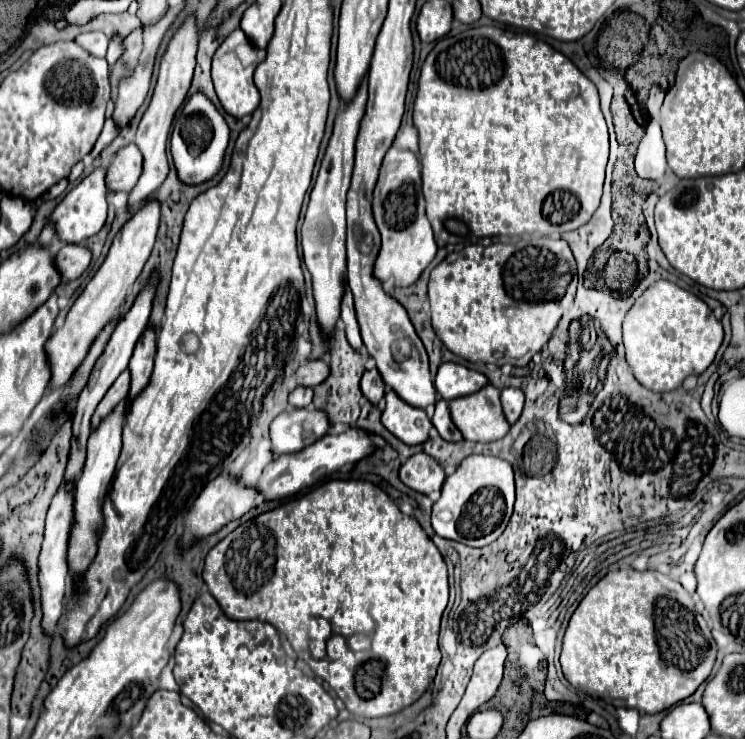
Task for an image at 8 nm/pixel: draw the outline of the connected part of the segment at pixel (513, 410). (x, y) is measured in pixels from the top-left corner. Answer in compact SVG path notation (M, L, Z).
M516 387L502 389L502 407L504 407L506 419L510 423L516 423L522 415L522 409L524 409L524 391L516 389Z

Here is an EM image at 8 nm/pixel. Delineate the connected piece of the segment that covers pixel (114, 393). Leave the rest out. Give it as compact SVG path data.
M128 369L114 381L114 385L108 389L108 393L104 395L104 399L100 401L100 405L96 407L96 413L92 417L92 429L96 429L116 407L120 401L124 401L124 395L128 395L128 385L130 385L130 375Z

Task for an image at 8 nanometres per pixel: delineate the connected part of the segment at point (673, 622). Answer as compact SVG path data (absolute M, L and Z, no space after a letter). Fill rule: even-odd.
M636 569L610 571L608 575L604 575L588 591L588 595L580 601L580 605L576 607L576 611L570 617L568 629L566 629L564 639L562 639L562 655L560 655L562 673L564 673L564 677L568 679L568 683L574 689L603 700L622 699L622 701L626 701L628 707L634 707L640 713L658 713L658 711L664 711L664 709L672 707L674 703L686 699L686 697L690 697L698 689L698 685L708 679L708 675L710 675L710 671L714 667L714 661L716 661L716 643L714 643L714 639L710 635L710 629L706 627L704 619L694 615L694 603L692 603L690 595L682 589L682 585L672 581L672 579L668 579L668 577L662 577L662 573L658 573L658 571L636 571Z

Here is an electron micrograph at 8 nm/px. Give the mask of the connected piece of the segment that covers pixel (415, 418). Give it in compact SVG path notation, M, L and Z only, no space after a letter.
M392 389L386 391L386 409L382 413L382 425L406 445L422 445L430 439L432 421L426 411L408 407Z

